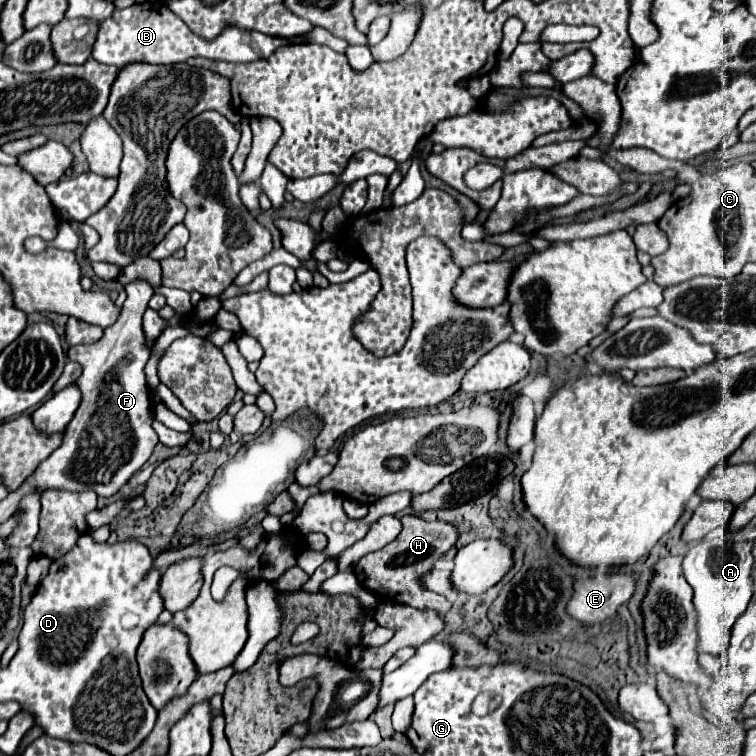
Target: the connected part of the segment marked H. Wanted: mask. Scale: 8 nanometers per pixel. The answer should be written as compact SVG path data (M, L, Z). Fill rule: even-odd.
M413 515L401 517L401 523L403 523L403 529L395 541L391 541L389 545L385 545L383 549L379 549L375 553L367 553L365 557L361 557L355 563L357 581L372 592L389 596L394 592L393 601L397 601L397 603L405 603L405 605L417 607L421 611L437 611L437 615L445 617L451 609L451 603L445 601L443 595L421 589L417 585L417 577L427 573L431 569L431 563L435 559L439 559L457 541L457 531L455 531L455 527L449 527L449 523L423 521ZM391 583L395 583L399 587L391 589Z

